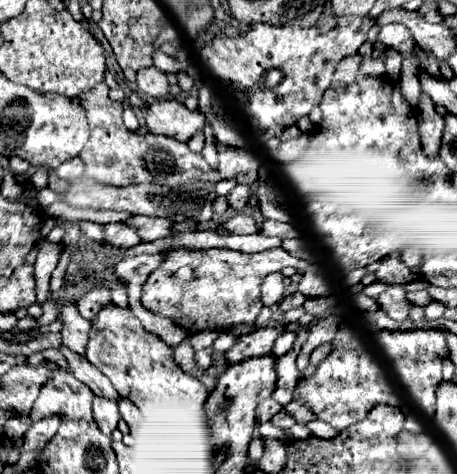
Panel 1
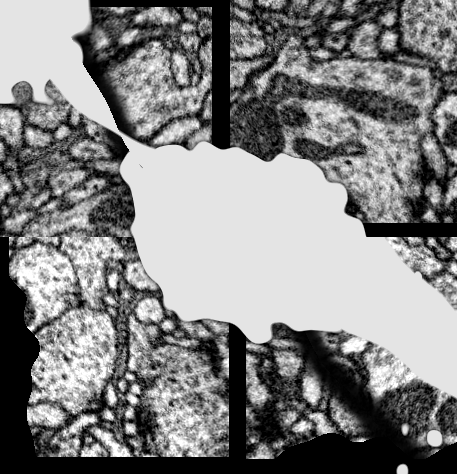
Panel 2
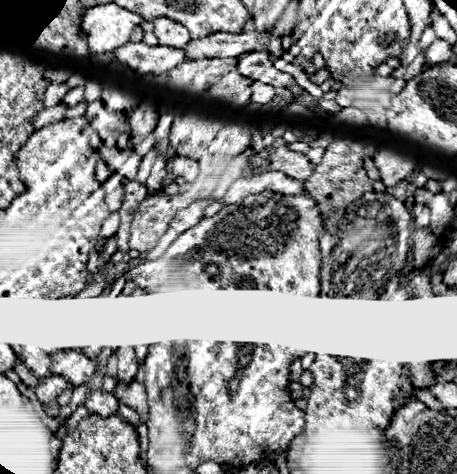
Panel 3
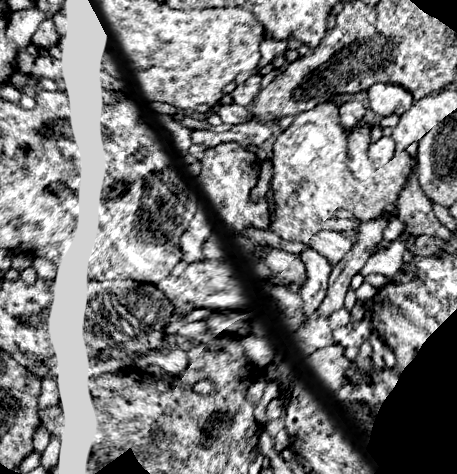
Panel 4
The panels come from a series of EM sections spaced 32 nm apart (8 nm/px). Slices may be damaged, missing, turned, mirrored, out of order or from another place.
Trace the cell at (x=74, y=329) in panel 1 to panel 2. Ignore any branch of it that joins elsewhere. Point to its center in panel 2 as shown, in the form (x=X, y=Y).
(x=10, y=123)

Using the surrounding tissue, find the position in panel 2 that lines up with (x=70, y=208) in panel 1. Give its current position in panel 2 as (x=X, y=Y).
(x=24, y=221)

